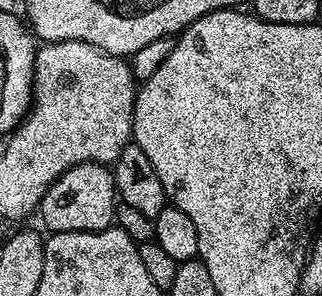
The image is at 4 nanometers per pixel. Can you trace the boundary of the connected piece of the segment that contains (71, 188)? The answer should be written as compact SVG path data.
M81 162L68 168L46 190L37 213L50 234L60 232L92 232L115 225L116 191L114 175L109 165Z

